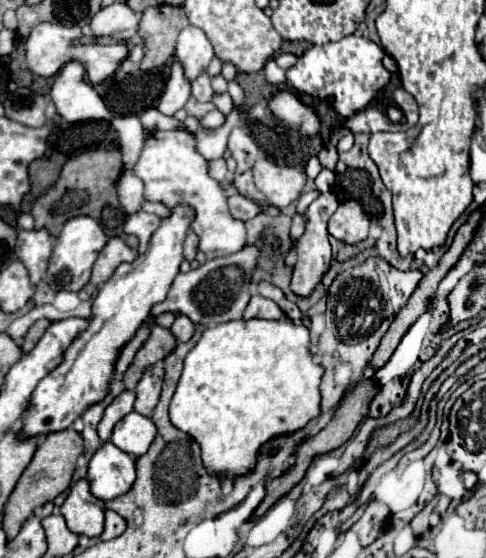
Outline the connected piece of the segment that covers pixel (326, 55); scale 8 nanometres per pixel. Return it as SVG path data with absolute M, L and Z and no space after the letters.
M345 36L339 42L327 42L309 48L295 66L287 70L287 84L301 94L309 94L319 100L329 100L331 108L349 118L355 112L377 100L379 90L389 82L389 72L383 66L383 48L363 36Z

